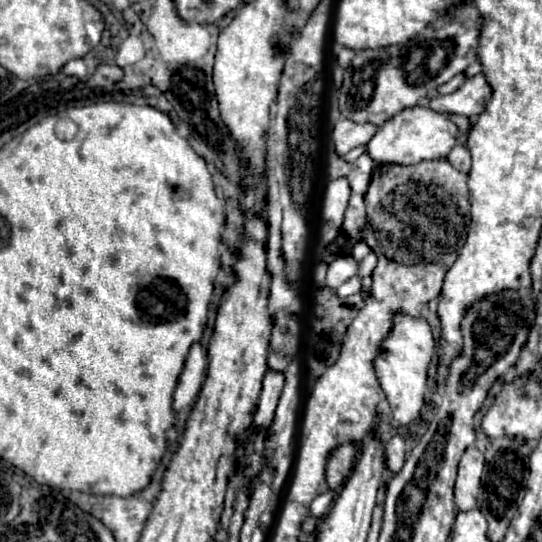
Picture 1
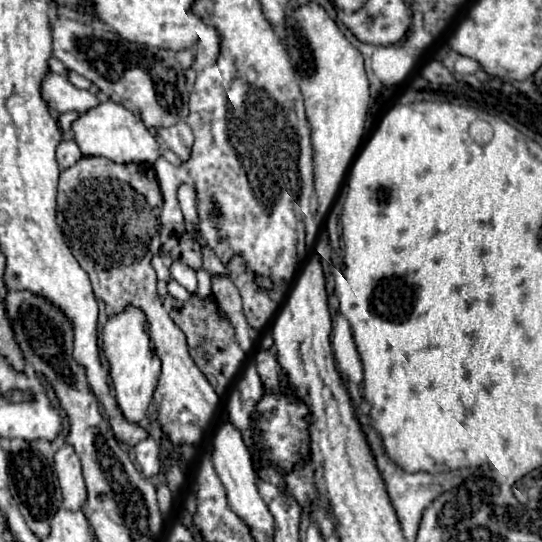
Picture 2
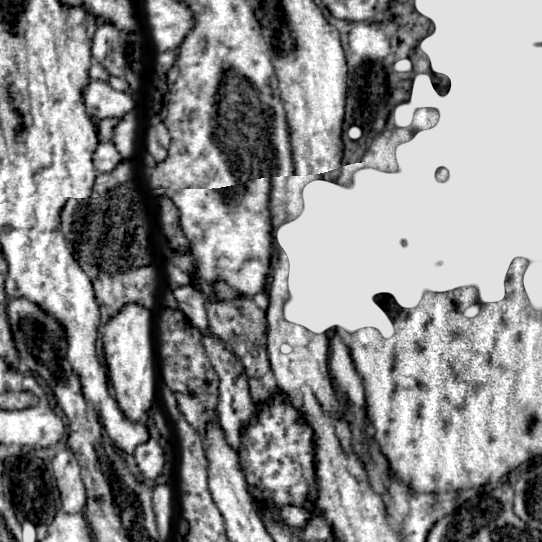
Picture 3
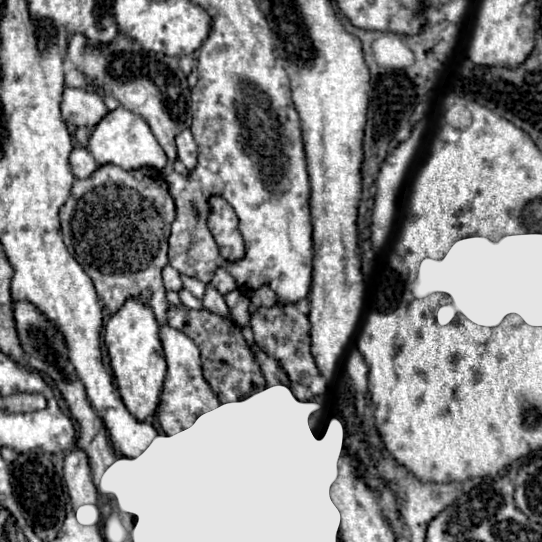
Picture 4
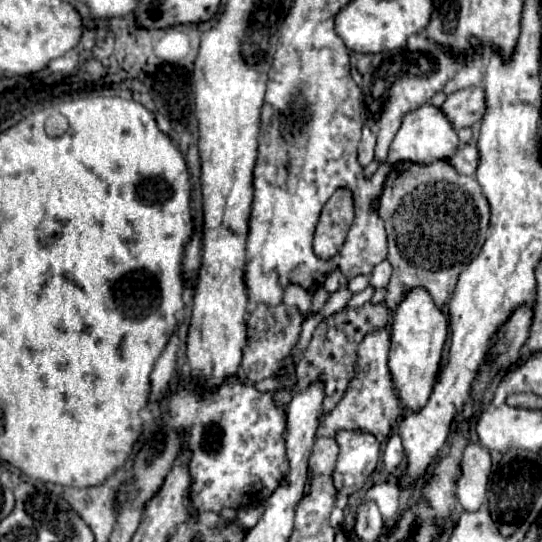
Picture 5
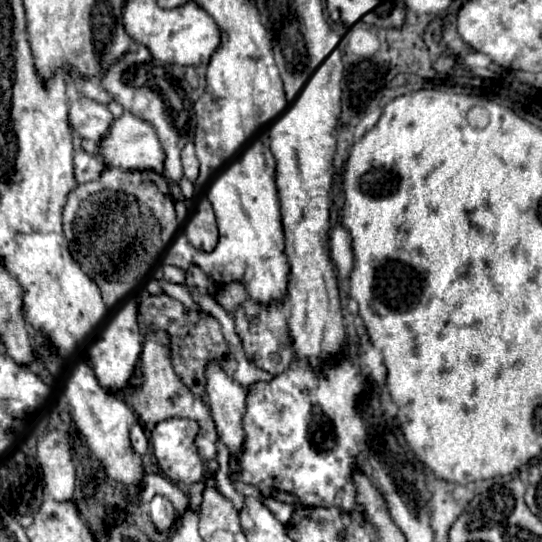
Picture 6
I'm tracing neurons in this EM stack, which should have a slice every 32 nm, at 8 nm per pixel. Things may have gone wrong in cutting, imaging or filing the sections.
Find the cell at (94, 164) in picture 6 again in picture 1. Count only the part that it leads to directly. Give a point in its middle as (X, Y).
(459, 158)

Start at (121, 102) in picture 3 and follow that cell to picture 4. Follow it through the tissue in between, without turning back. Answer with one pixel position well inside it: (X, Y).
(80, 108)

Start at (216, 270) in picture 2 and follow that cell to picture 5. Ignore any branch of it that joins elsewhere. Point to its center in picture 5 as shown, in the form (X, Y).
(336, 282)

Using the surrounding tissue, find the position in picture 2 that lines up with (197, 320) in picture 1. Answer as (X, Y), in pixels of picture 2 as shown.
(341, 297)

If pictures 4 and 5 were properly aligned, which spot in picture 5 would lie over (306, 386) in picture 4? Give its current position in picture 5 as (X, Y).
(255, 379)

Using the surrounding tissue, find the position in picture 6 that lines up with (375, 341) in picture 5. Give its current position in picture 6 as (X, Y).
(155, 331)

